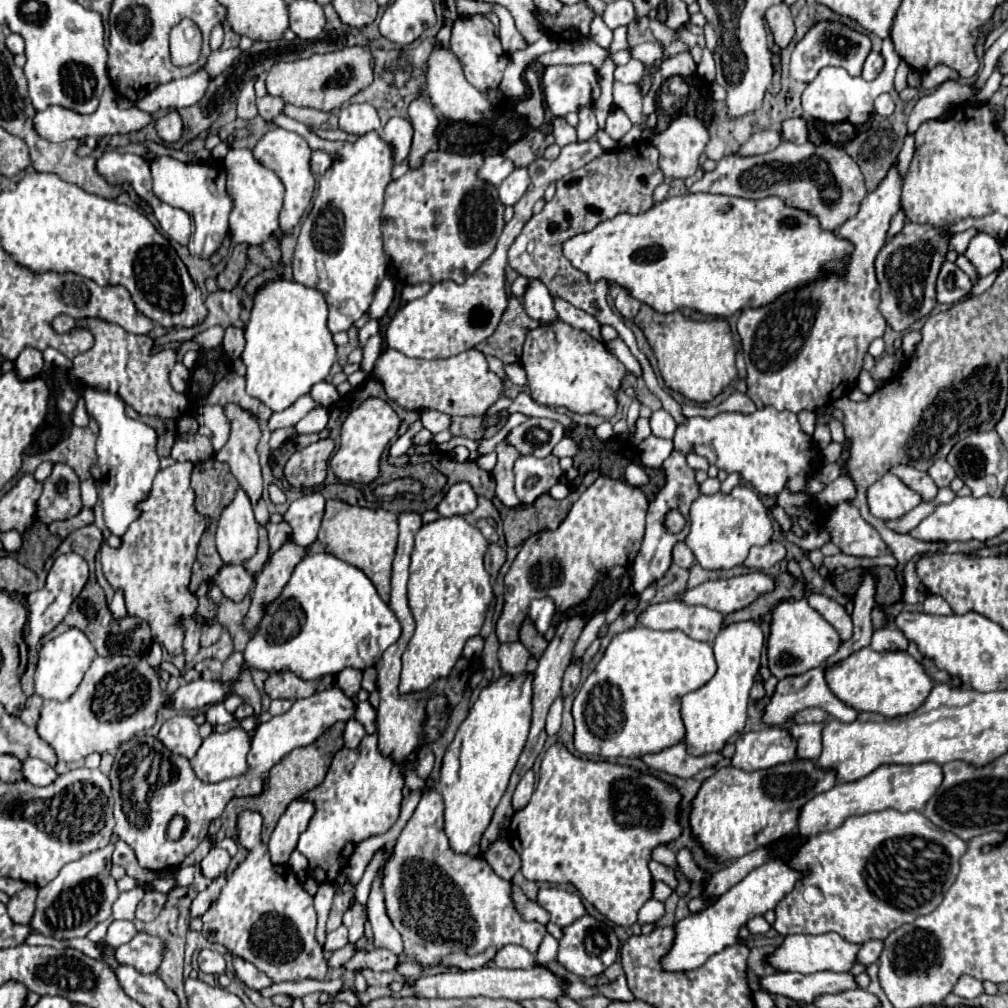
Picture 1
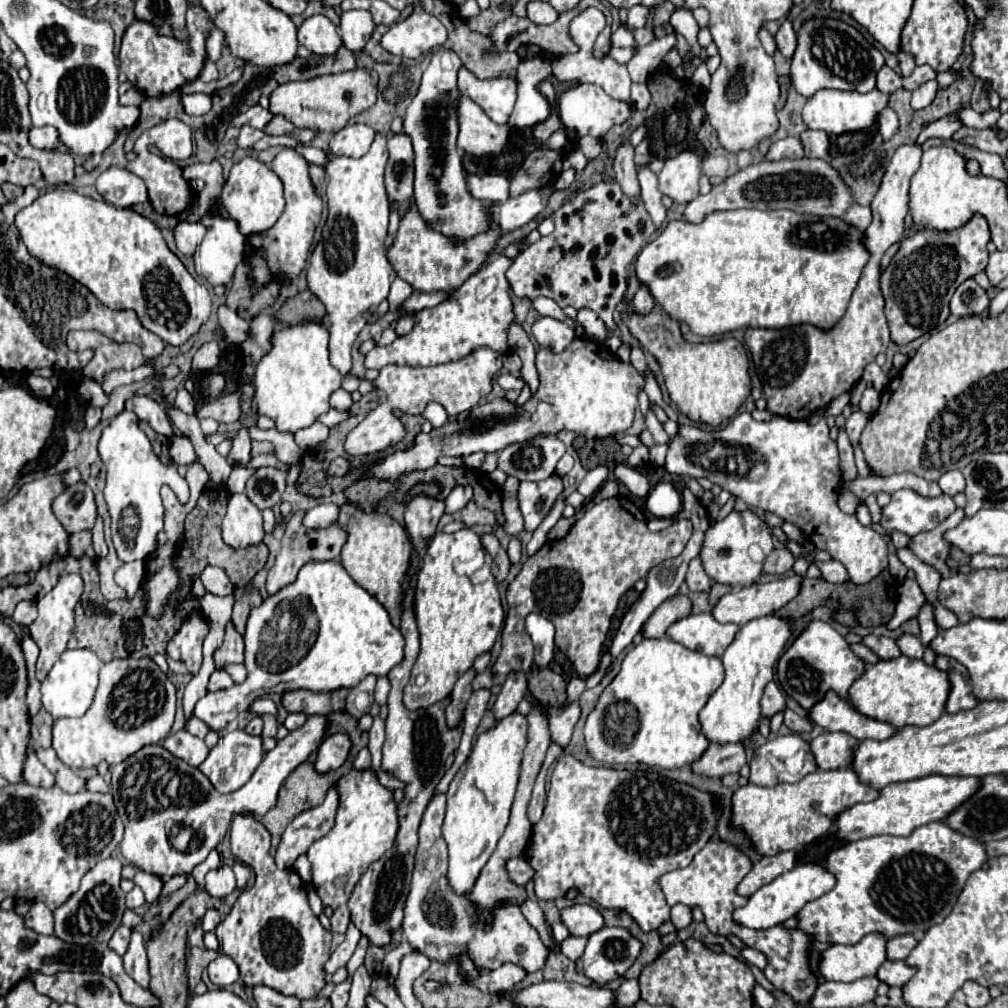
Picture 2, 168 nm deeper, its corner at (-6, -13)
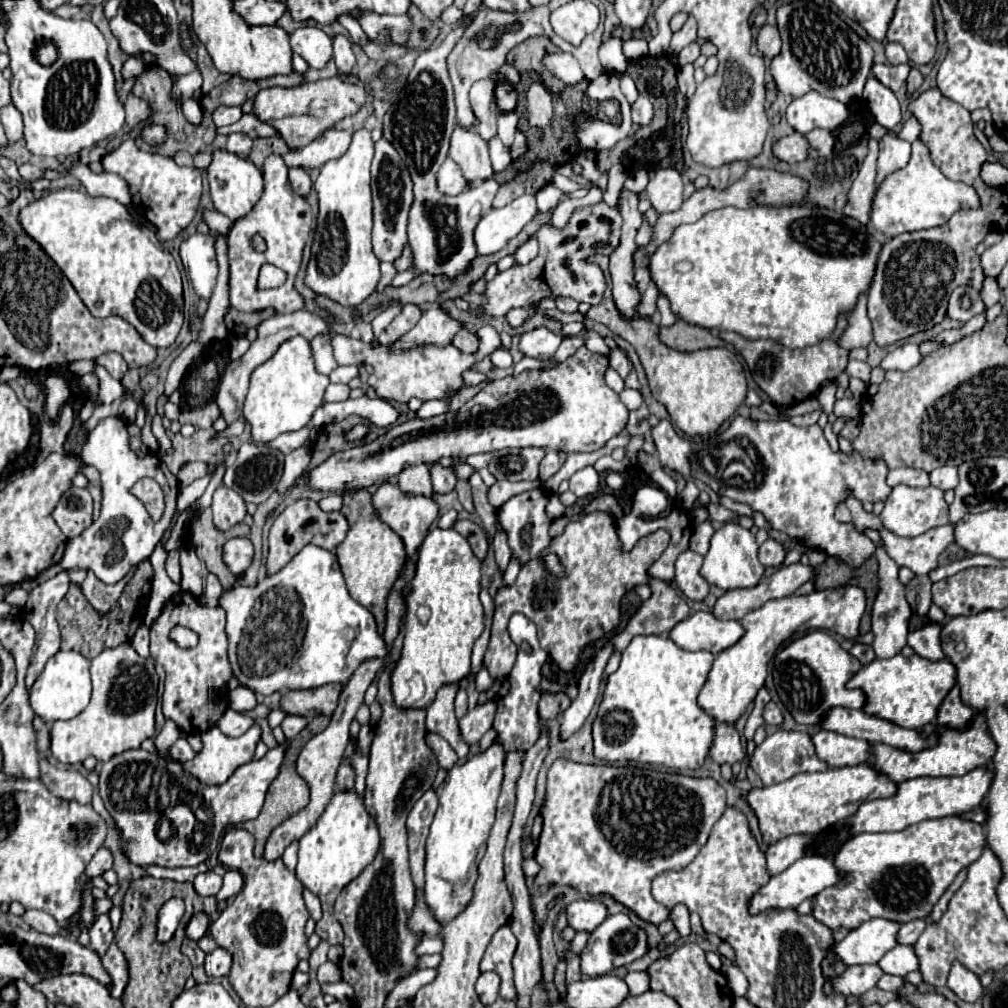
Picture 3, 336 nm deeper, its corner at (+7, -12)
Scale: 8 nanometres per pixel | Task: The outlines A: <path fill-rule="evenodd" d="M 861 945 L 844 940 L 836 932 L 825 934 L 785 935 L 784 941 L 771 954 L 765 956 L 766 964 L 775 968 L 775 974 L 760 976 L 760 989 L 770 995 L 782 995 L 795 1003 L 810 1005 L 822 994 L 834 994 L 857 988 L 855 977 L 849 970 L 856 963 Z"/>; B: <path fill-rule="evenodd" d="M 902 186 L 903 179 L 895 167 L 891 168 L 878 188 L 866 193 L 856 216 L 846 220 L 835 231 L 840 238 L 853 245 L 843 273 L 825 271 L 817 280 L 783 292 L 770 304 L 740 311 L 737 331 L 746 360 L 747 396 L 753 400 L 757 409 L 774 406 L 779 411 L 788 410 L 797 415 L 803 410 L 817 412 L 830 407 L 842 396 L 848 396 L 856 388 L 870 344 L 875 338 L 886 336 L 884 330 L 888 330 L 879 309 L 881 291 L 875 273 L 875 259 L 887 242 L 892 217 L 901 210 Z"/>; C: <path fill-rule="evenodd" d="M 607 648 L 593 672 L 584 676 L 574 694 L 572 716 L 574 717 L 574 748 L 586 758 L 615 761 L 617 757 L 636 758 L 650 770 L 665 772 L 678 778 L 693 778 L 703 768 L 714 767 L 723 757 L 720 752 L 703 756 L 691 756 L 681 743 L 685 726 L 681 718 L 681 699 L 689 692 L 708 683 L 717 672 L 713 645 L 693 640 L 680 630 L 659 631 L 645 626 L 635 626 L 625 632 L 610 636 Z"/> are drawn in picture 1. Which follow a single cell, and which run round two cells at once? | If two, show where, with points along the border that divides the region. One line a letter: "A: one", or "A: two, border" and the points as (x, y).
A: two, border (776, 971), (811, 973), (813, 971), (830, 970), (848, 973)
B: one
C: two, border (680, 743), (669, 745), (659, 751), (643, 753), (639, 756)

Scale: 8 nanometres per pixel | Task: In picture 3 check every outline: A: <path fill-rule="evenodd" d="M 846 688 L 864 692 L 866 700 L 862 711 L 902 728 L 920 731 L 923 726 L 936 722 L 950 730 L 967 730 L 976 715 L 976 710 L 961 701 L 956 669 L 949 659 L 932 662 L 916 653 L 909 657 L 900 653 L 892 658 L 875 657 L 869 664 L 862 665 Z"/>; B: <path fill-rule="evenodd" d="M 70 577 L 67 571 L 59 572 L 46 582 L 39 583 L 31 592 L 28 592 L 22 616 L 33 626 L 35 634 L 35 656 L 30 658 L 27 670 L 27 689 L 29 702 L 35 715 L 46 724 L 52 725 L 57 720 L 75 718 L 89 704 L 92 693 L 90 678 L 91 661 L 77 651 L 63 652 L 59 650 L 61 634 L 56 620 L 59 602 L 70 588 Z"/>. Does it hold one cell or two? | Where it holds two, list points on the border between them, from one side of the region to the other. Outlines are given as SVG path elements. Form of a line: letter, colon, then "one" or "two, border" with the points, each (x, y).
A: two, border (955, 683), (938, 706), (935, 721)
B: two, border (59, 651), (44, 664), (30, 689)

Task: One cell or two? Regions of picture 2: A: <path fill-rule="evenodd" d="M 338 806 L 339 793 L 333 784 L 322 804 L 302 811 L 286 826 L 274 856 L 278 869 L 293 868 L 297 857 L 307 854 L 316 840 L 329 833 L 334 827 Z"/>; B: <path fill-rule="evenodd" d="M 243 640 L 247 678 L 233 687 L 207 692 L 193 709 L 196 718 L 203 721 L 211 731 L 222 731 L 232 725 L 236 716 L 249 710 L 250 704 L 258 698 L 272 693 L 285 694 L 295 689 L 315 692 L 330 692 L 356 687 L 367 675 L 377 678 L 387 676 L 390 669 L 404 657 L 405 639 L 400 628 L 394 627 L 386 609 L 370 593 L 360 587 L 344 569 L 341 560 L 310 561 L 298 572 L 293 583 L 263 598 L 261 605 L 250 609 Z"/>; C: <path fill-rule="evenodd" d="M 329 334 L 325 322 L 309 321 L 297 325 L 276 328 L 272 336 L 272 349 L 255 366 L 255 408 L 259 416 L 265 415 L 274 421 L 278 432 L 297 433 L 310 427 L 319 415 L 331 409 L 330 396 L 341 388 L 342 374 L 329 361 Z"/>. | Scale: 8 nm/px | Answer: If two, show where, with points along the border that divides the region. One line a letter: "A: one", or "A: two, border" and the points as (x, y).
A: one
B: one
C: one

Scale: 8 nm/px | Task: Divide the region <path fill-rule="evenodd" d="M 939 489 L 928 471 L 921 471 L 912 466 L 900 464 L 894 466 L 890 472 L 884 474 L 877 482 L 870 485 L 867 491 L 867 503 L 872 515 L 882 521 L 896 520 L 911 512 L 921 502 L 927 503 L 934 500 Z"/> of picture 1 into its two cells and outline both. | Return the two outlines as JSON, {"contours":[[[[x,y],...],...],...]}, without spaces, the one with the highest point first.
{"contours":[[[[900,464],[899,466],[894,466],[891,472],[898,476],[910,490],[920,495],[922,502],[931,502],[937,496],[939,489],[936,487],[934,480],[930,478],[928,471],[921,471],[917,468],[912,468],[912,466]]],[[[888,472],[867,491],[867,503],[872,515],[882,521],[896,520],[921,504],[920,495],[910,490],[902,480]]]]}

